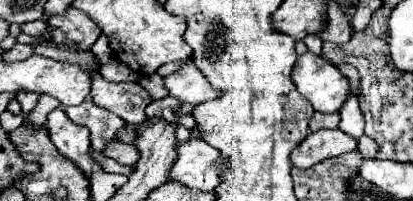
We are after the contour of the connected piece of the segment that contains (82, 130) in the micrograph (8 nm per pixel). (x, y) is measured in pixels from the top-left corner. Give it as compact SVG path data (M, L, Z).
M58 107L52 113L48 113L48 133L52 143L56 145L56 149L68 157L86 177L92 175L92 165L94 159L90 155L92 147L90 147L90 131L82 125L76 125L74 121L70 121L70 117L66 117L66 113Z

